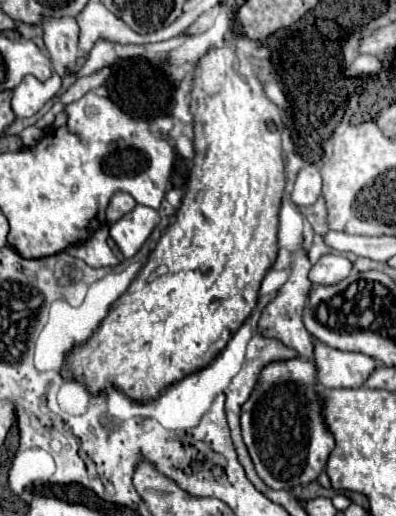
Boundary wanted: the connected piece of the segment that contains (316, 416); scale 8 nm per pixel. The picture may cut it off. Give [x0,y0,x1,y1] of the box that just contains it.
[241,357,335,489]

